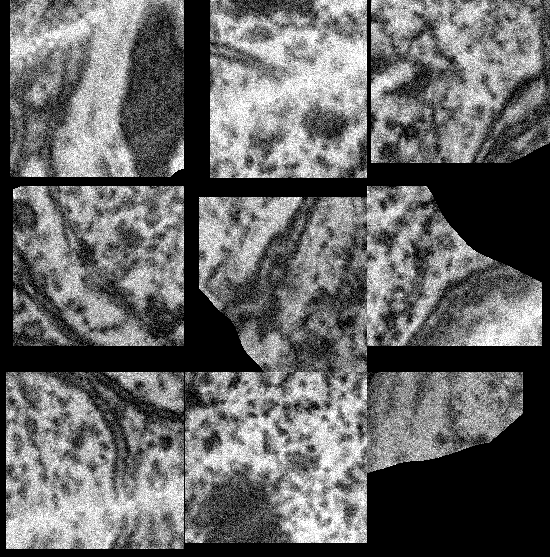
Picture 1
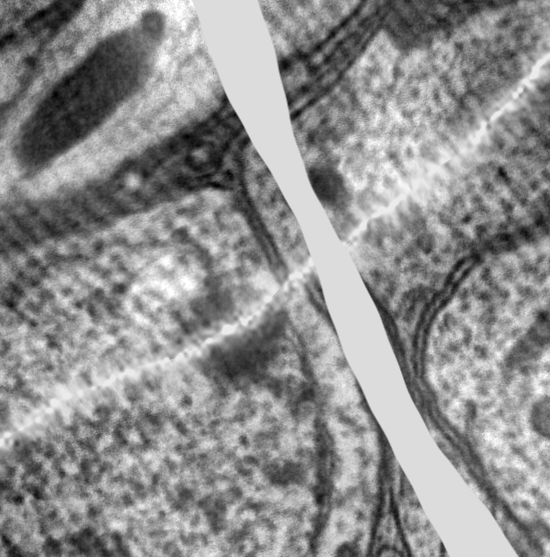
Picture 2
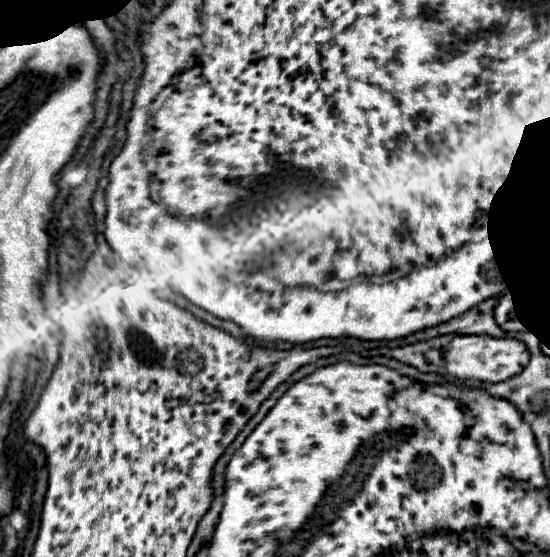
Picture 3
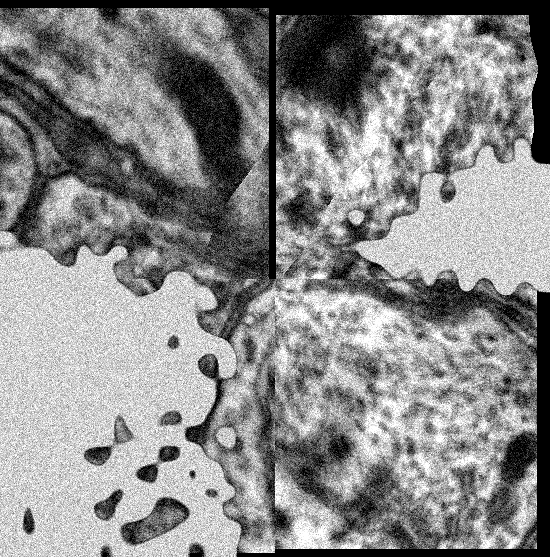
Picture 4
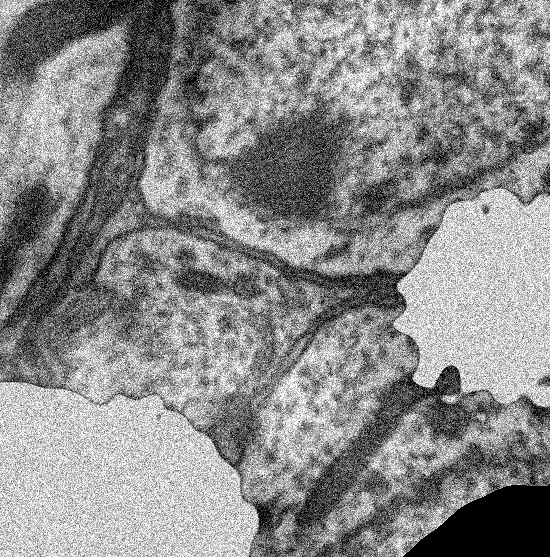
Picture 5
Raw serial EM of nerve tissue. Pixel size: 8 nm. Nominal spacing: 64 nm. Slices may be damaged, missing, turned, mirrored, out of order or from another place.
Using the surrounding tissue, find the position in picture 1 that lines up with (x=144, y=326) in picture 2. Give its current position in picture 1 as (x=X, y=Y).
(x=307, y=493)

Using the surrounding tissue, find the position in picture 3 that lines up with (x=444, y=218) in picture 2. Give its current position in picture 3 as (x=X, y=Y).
(x=192, y=436)

